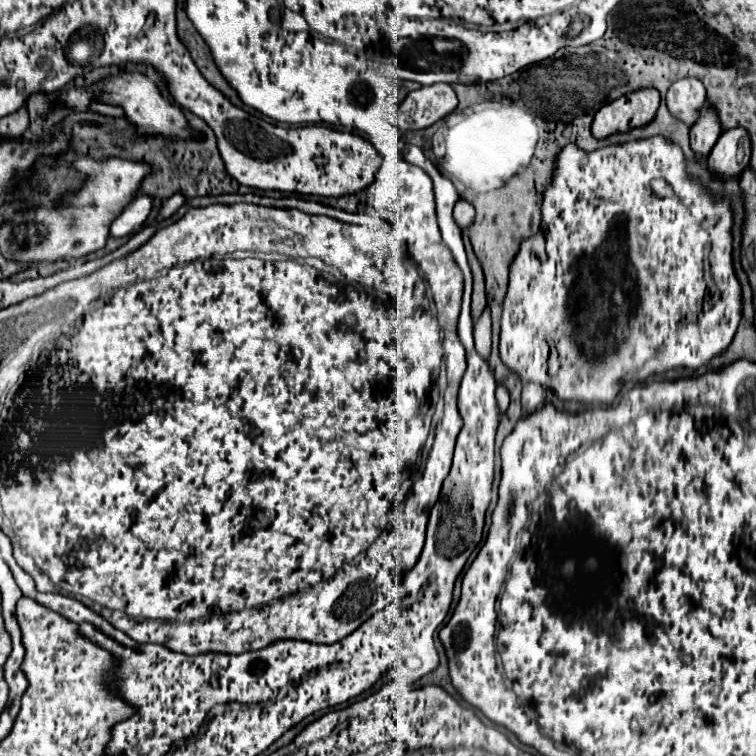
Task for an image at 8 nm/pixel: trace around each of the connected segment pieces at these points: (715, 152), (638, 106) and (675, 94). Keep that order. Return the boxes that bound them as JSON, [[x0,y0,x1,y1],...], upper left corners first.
[[708,127,750,179],[592,89,660,139],[666,77,706,127]]

